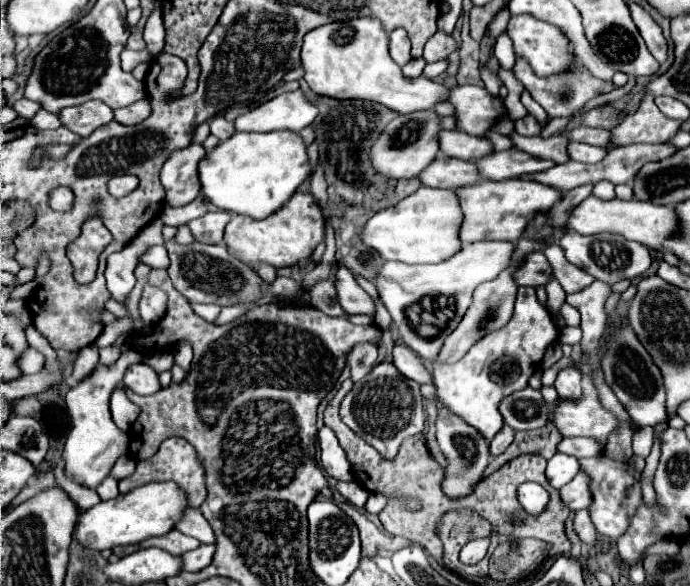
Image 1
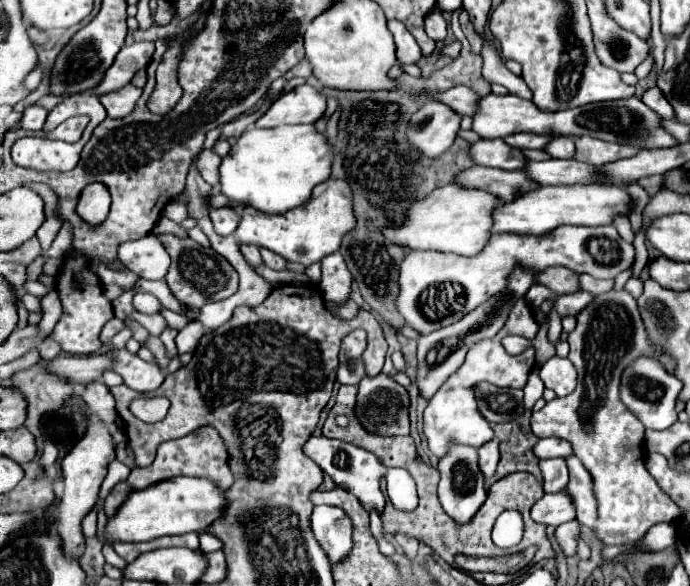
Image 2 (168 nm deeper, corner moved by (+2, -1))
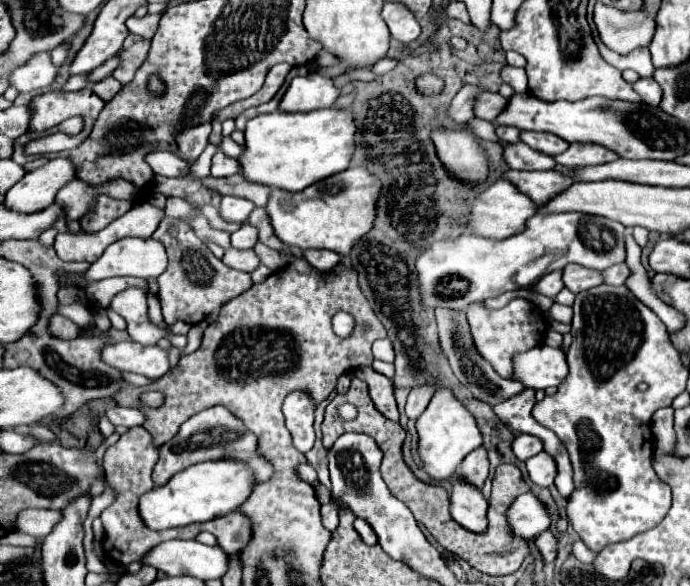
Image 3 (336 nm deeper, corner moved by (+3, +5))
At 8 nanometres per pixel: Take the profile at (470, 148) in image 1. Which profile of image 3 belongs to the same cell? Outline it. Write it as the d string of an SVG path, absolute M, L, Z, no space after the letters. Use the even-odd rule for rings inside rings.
M504 144L504 162L514 170L552 170L556 166L554 158L532 150L528 144Z

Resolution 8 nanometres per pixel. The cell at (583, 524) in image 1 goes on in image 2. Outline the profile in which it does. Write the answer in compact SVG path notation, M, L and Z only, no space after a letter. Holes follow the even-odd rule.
M571 520L567 524L557 526L555 530L555 540L559 542L561 550L565 556L573 556L577 550L577 536L579 536L579 524L577 520Z

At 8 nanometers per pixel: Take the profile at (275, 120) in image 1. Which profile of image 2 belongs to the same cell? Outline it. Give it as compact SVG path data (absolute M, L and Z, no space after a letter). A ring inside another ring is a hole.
M301 84L295 90L277 98L271 108L257 120L259 128L273 128L281 124L313 124L327 108L327 98L309 84Z

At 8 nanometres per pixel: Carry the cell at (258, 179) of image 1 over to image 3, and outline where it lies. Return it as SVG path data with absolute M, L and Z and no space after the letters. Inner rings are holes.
M324 108L306 114L286 114L280 110L272 114L260 114L246 124L244 136L246 136L246 144L242 154L238 156L242 176L248 182L280 188L288 192L300 192L312 186L314 182L328 178L330 174L346 170L350 162L350 154L354 154L354 120L350 118L348 110L336 110L336 108Z

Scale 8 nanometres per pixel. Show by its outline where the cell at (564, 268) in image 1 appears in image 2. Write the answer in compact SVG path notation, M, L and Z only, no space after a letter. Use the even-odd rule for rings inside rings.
M579 274L579 280L581 280L581 288L591 292L591 294L601 294L601 292L607 292L613 288L615 280L597 280L593 276L587 276L587 274Z

